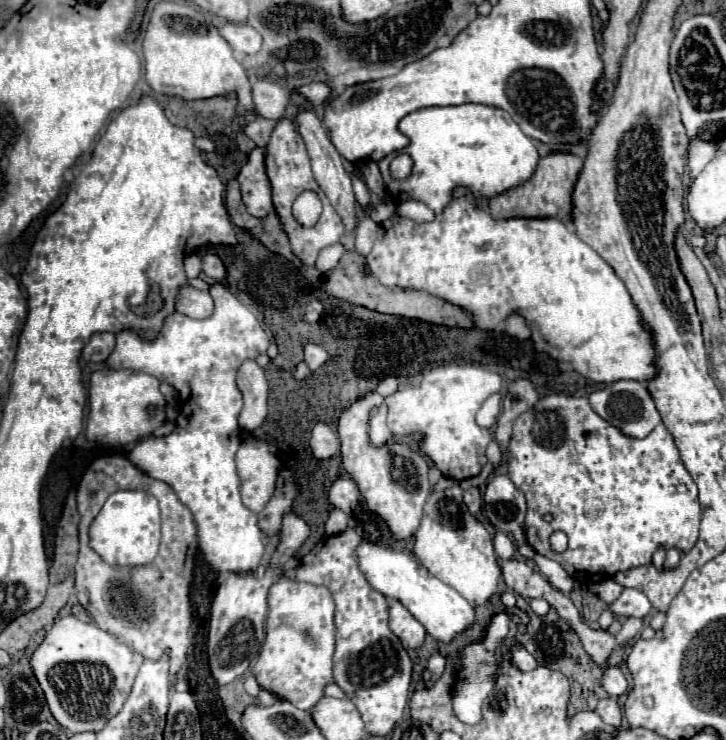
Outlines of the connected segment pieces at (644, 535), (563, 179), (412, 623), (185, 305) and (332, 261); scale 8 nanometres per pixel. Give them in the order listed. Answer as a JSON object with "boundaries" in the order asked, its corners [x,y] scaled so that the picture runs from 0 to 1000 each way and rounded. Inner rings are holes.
{"boundaries":[[[[751,534],[740,542],[737,553],[723,555],[709,566],[701,601],[701,647],[726,674],[726,734],[742,750],[767,758],[800,791],[825,788],[853,772],[894,761],[905,736],[919,742],[933,739],[944,747],[960,734],[966,704],[960,655],[941,631],[927,588],[919,577],[905,574],[888,593],[864,593],[853,580],[828,566],[803,536]],[[751,693],[762,696],[759,707],[748,704]],[[762,715],[781,720],[784,739],[778,747],[759,745],[756,723]]],[[[762,204],[751,212],[745,212],[740,220],[740,228],[729,245],[674,269],[674,288],[682,296],[764,293],[764,296],[773,296],[775,301],[784,301],[787,299],[787,258],[789,258],[789,247],[795,242],[798,226],[803,226],[803,215],[789,207]]],[[[536,809],[536,850],[552,864],[558,877],[574,877],[585,864],[585,847],[544,809]]],[[[252,385],[241,404],[241,420],[263,431],[282,431],[293,420],[293,404],[285,393],[274,393],[263,385]]],[[[461,328],[461,331],[456,331],[456,334],[448,334],[448,336],[439,342],[439,350],[437,350],[434,361],[437,361],[439,366],[453,366],[453,364],[459,364],[459,361],[467,355],[467,350],[470,350],[472,342],[475,342],[475,334],[472,334],[470,328]]]]}

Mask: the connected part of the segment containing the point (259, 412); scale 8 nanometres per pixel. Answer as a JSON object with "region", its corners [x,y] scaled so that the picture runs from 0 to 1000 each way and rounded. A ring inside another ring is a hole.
{"region":[[[351,488],[335,491],[335,496],[329,496],[329,526],[337,542],[329,561],[329,574],[337,582],[348,582],[368,564],[368,536],[371,536],[368,512],[362,507],[362,499]]]}

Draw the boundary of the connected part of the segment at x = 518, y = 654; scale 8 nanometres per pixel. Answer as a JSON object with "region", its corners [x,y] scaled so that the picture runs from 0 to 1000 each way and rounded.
{"region":[[[704,874],[704,896],[718,904],[718,907],[734,907],[740,901],[737,889],[731,882],[726,882],[723,874]]]}

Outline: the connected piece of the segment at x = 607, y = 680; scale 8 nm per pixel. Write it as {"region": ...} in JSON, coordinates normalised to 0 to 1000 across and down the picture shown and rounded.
{"region":[[[833,901],[828,912],[828,928],[836,934],[836,939],[850,945],[864,934],[864,918],[853,901]]]}

